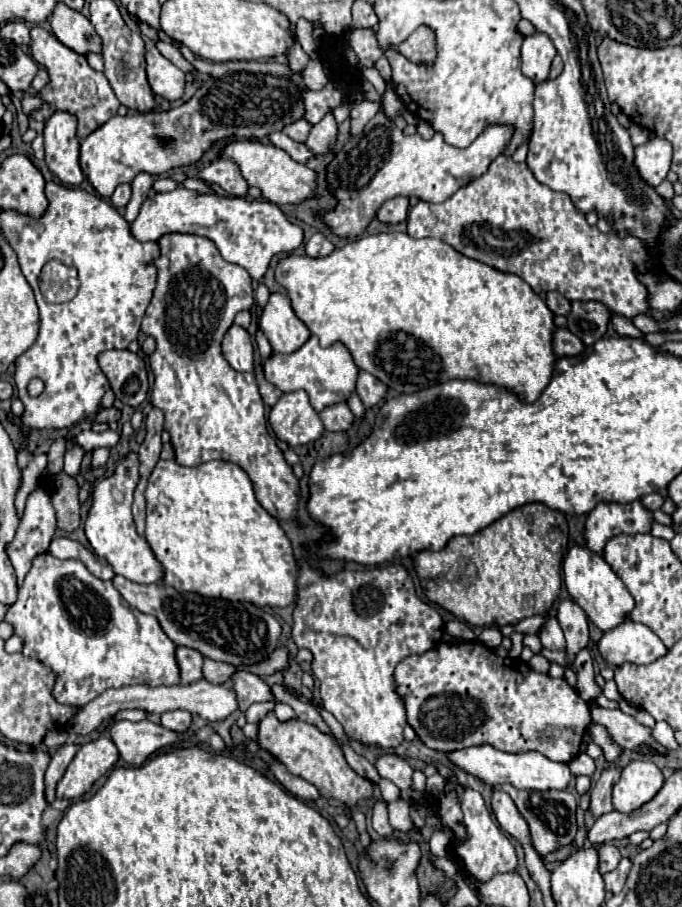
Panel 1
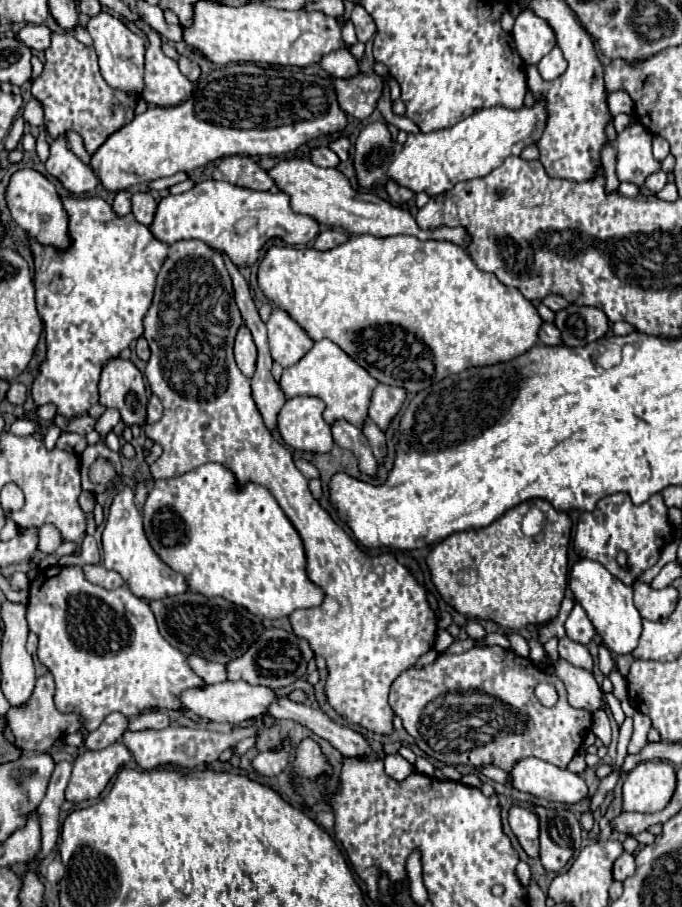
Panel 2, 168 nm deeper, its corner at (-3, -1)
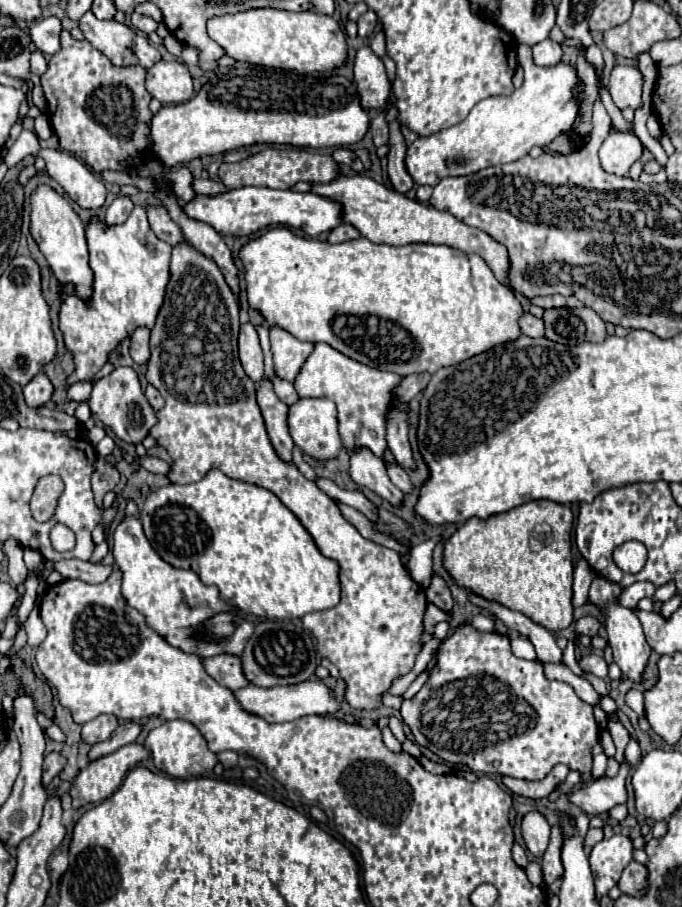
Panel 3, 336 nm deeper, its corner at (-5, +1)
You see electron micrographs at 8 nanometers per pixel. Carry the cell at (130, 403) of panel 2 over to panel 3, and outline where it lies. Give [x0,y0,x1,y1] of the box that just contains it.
[88,366,156,444]

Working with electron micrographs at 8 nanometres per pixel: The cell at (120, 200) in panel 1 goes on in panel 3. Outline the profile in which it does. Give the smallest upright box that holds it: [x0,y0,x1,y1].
[104,196,134,224]

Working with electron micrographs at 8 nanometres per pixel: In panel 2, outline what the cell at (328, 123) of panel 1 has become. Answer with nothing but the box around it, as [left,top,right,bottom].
[330,138,350,162]

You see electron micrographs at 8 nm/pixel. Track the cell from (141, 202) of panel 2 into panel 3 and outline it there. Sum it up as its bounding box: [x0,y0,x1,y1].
[146,204,184,246]

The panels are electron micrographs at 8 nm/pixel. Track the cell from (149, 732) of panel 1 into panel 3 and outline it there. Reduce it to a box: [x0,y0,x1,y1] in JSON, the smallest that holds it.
[144,720,218,778]

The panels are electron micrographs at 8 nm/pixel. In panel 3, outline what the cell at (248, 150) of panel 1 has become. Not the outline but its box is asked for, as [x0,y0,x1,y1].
[310,174,508,286]

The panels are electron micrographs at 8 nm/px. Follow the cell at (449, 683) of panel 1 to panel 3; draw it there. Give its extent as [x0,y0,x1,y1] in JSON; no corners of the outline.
[400,626,600,780]

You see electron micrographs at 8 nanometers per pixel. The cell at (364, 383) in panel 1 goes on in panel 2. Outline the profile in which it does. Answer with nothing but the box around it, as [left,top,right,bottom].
[370,384,406,430]

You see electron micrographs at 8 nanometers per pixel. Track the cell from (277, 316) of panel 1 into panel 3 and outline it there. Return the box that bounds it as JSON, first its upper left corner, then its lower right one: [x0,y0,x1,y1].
[270,326,314,382]

